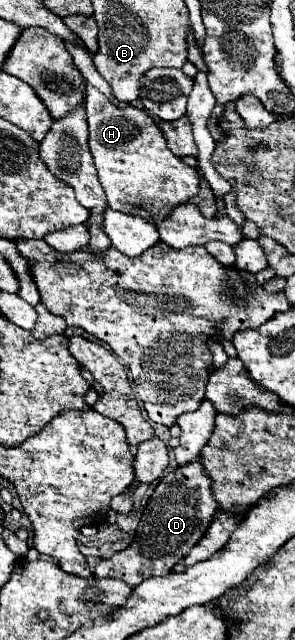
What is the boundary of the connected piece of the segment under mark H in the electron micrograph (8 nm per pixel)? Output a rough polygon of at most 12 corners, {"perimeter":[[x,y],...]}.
{"perimeter":[[91,54],[89,150],[111,210],[151,224],[199,192],[155,120],[115,102]]}

